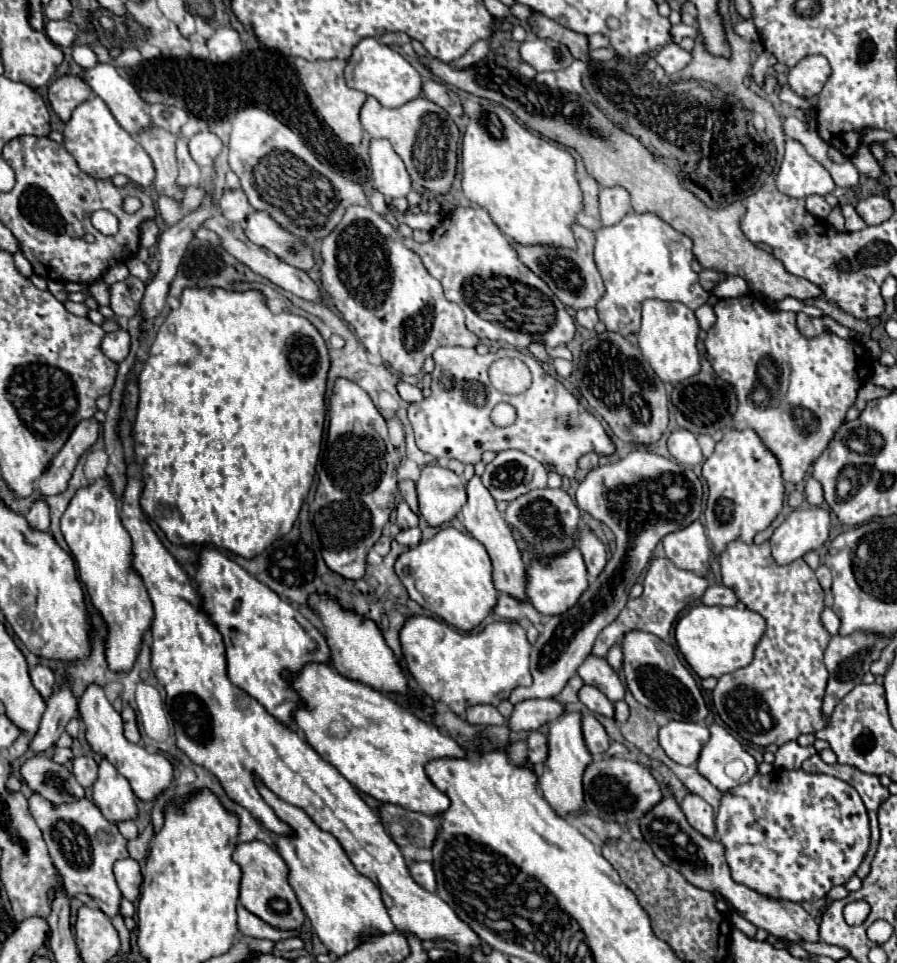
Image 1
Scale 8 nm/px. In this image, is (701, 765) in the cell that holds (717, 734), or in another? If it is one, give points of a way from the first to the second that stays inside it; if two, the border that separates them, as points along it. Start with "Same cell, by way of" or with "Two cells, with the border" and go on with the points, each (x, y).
Same cell, by way of (714, 750)

